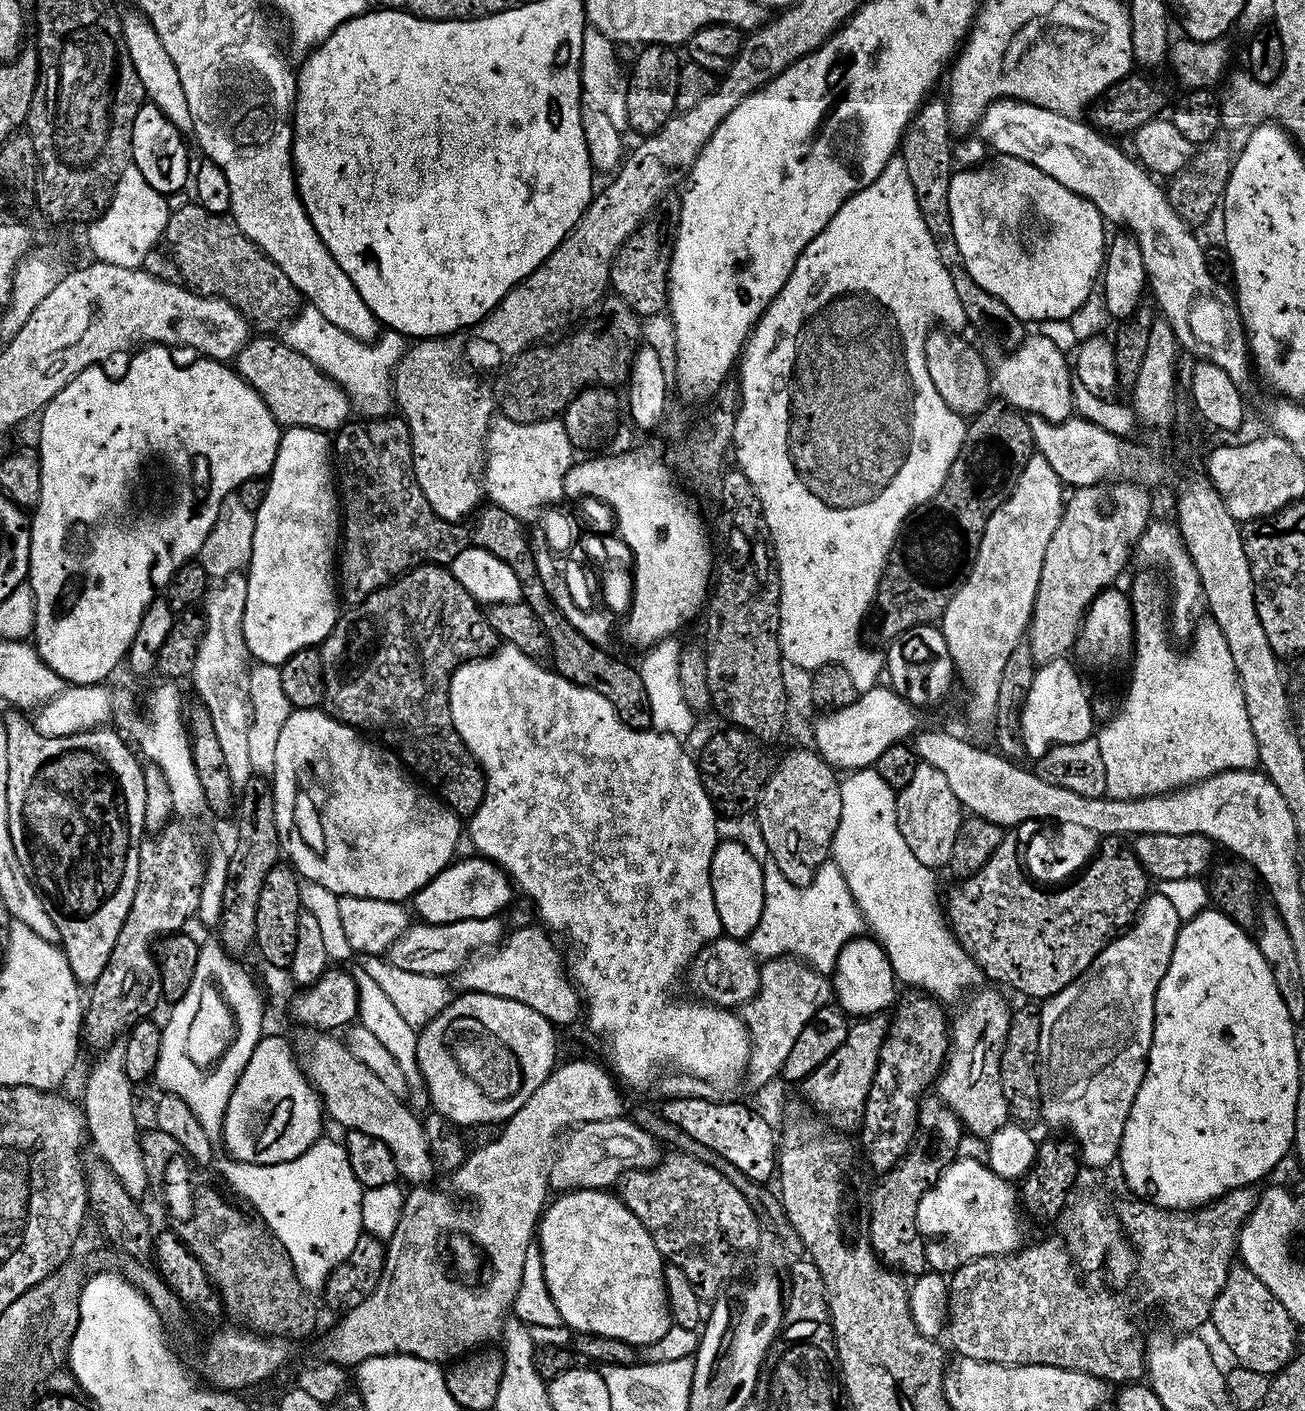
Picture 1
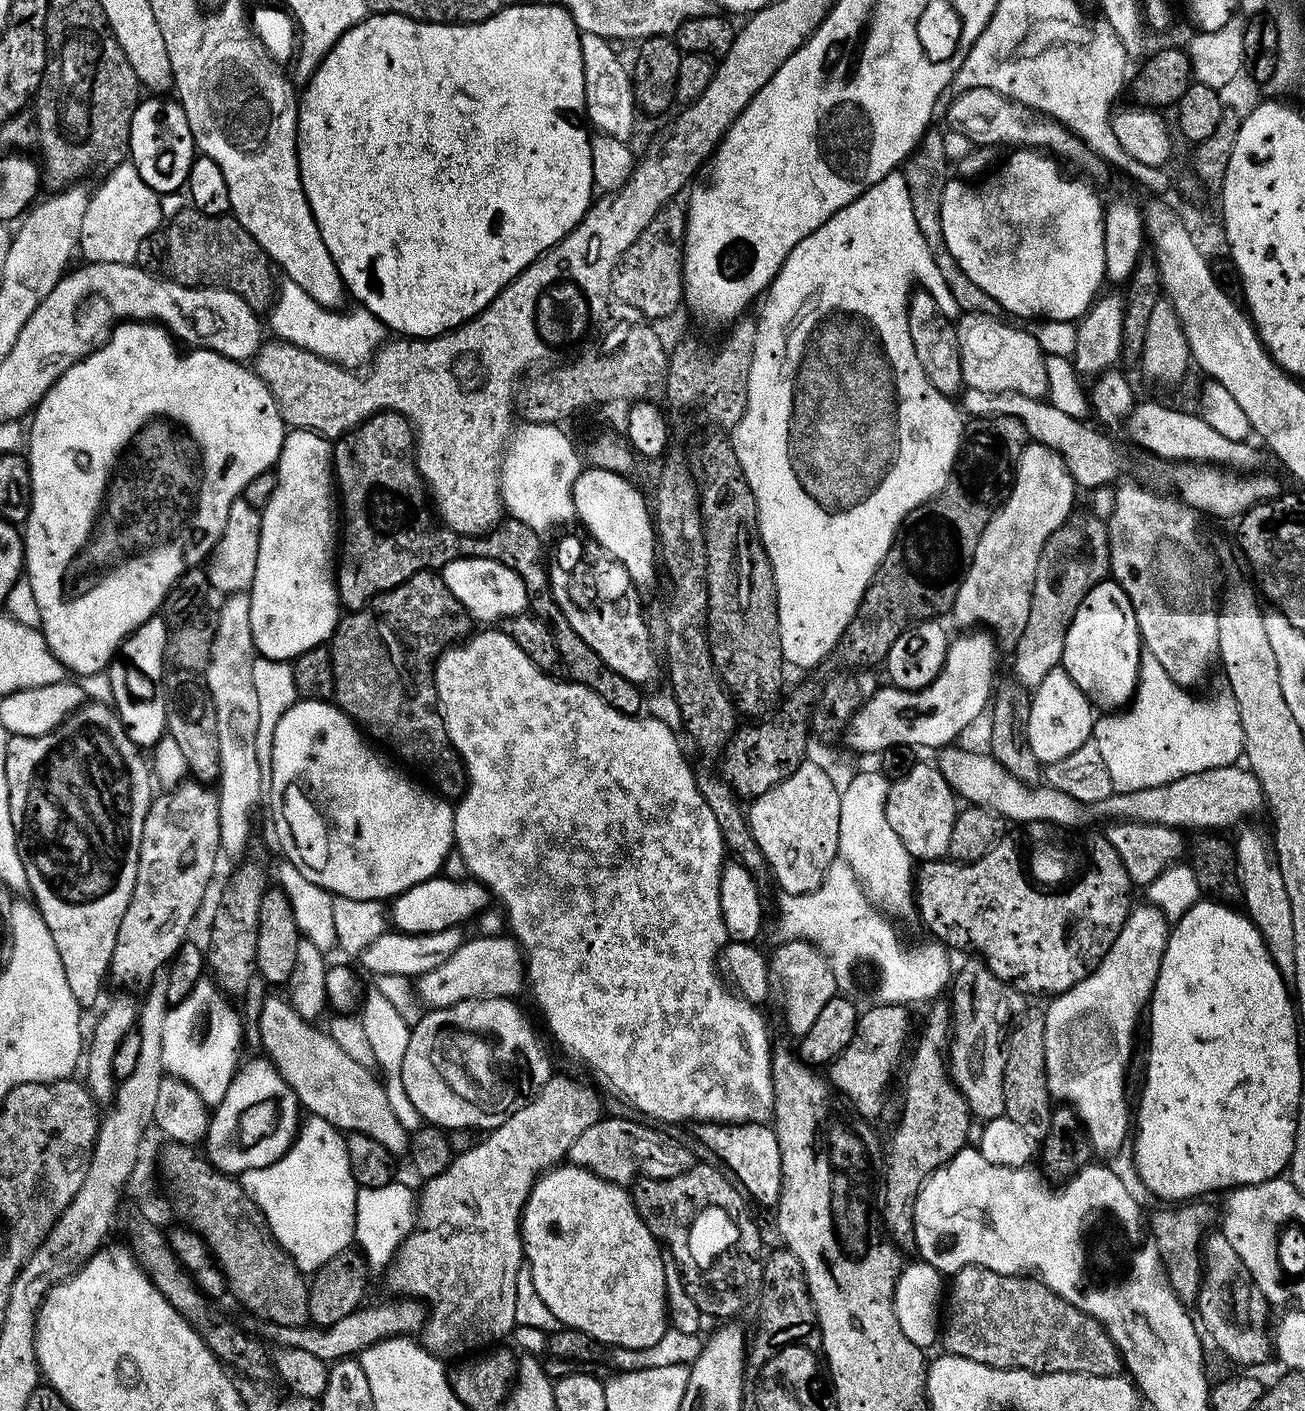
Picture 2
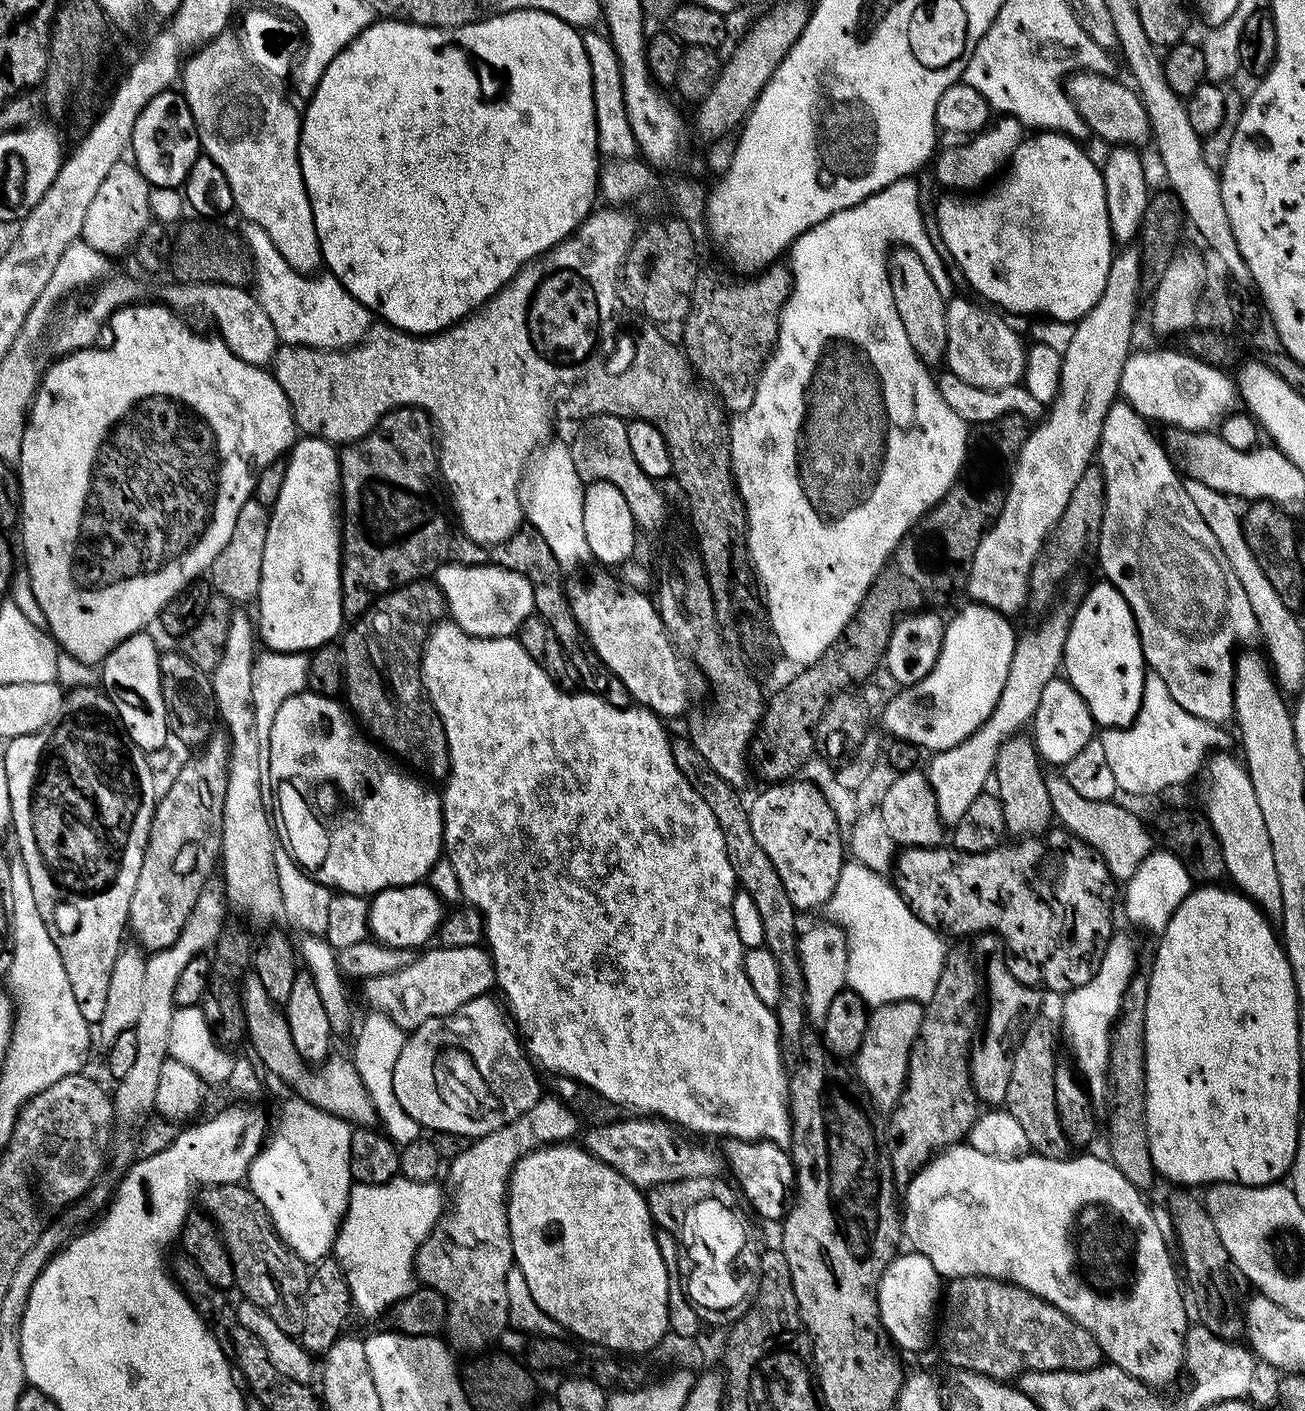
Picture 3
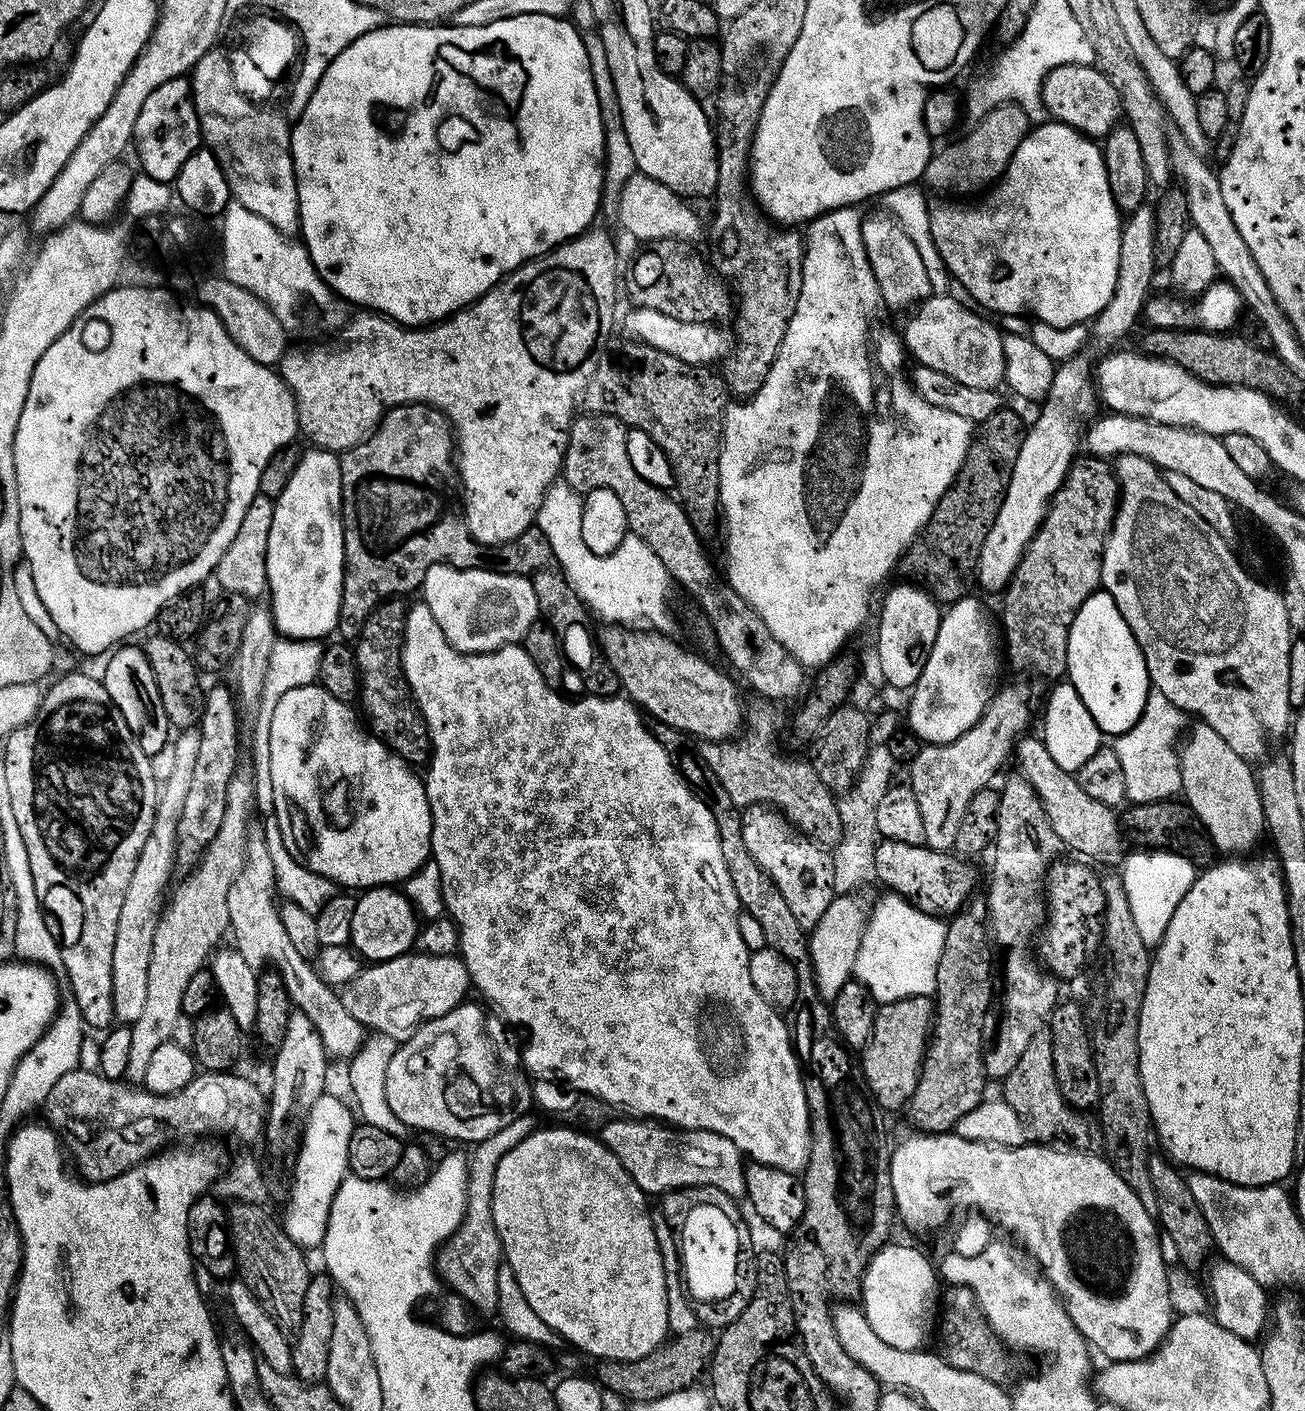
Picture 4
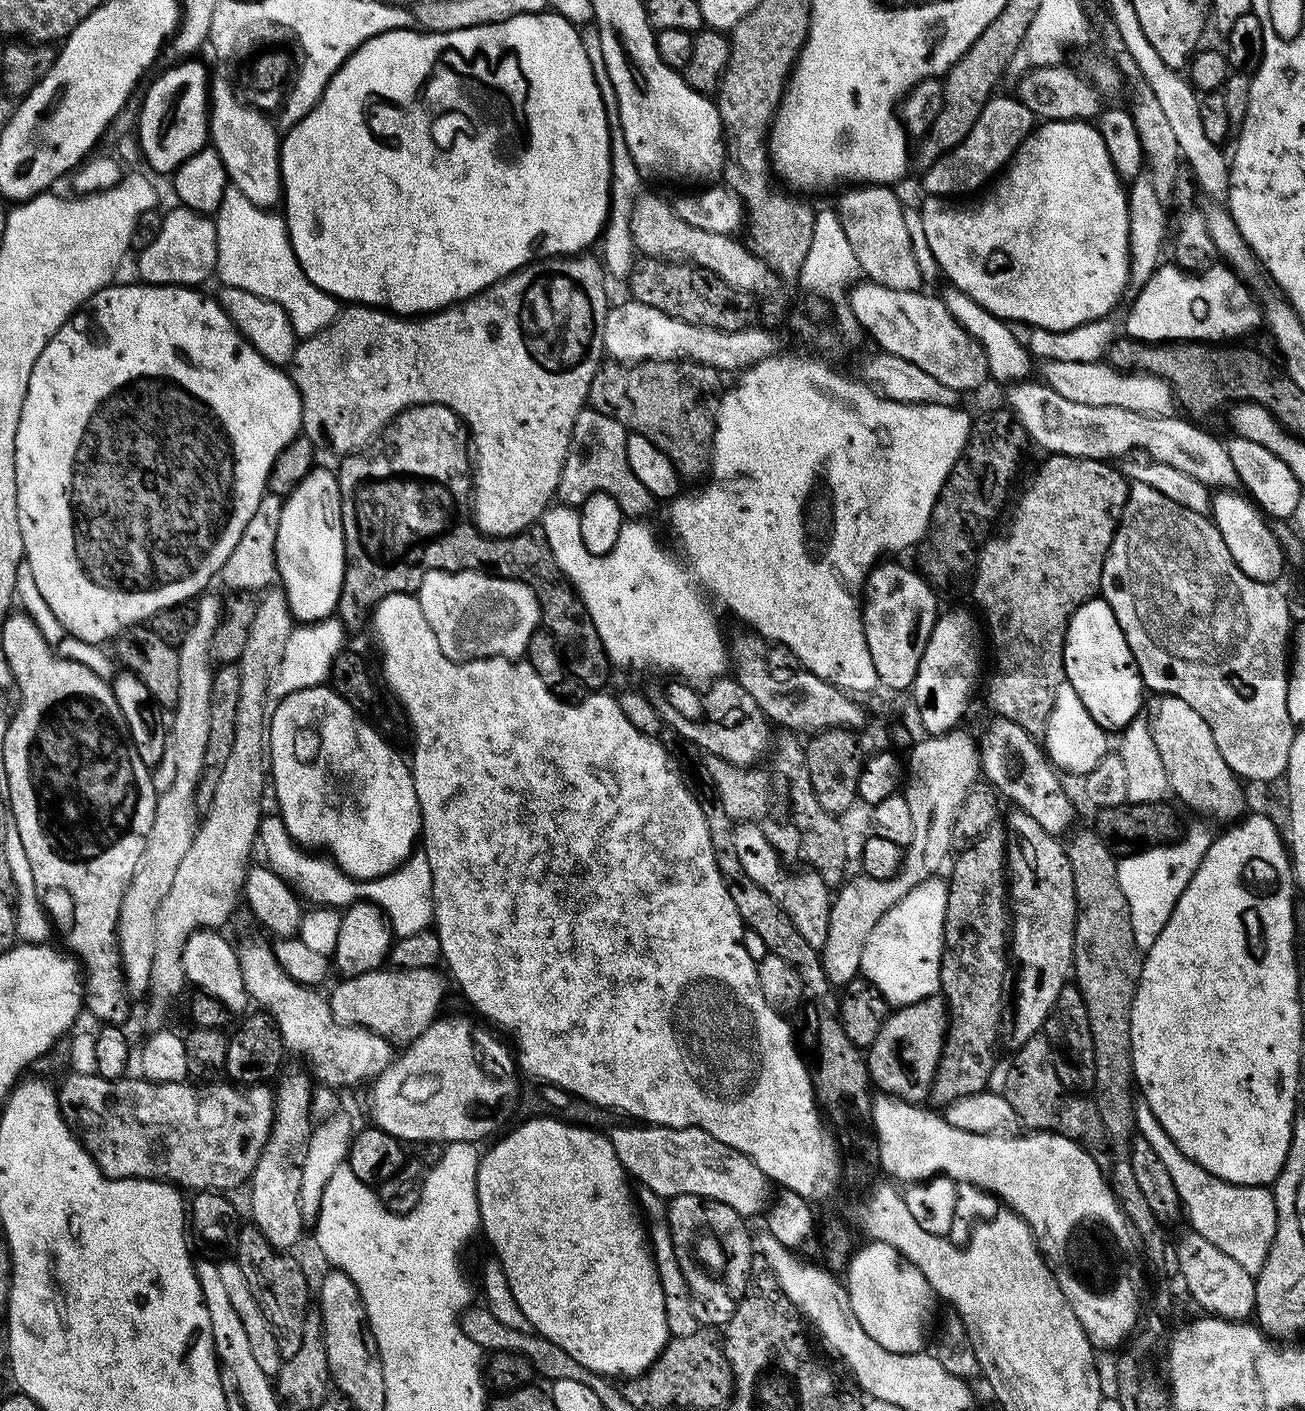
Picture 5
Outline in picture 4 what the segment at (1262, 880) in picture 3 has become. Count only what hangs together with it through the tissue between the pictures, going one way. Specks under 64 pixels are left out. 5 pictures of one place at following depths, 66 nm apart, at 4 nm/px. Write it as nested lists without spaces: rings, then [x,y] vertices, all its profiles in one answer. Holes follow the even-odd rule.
[[[1203,722],[1193,725],[1188,741],[1178,748],[1180,792],[1193,814],[1200,819],[1200,825],[1217,853],[1244,854],[1240,852],[1250,851],[1266,832],[1260,791],[1256,785],[1257,773],[1249,761],[1226,746],[1222,734]]]

